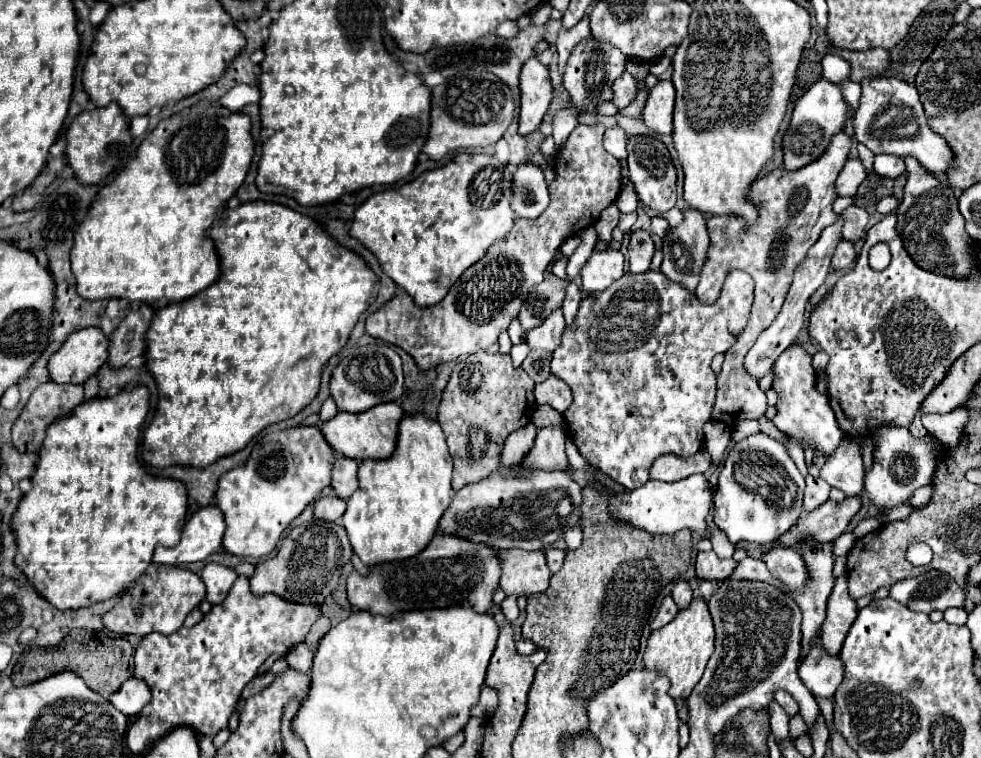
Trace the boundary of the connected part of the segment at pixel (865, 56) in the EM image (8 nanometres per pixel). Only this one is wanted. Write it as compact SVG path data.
M827 47L827 53L841 55L851 65L851 79L863 81L879 77L883 69L889 65L889 53L883 49L867 49L867 51L841 51L835 47Z

